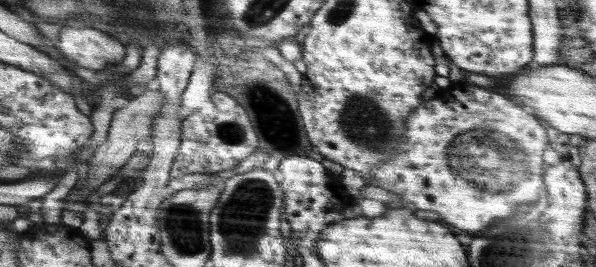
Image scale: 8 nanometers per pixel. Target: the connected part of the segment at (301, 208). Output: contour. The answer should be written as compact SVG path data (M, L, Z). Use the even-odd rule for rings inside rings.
M291 155L274 166L283 175L283 181L280 184L280 189L284 194L283 216L289 222L293 232L305 233L309 229L307 225L313 221L313 217L317 217L319 213L323 213L327 209L329 197L319 197L319 195L325 195L325 193L329 195L329 191L336 187L335 179L332 176L329 177L330 174L323 165L309 157Z

